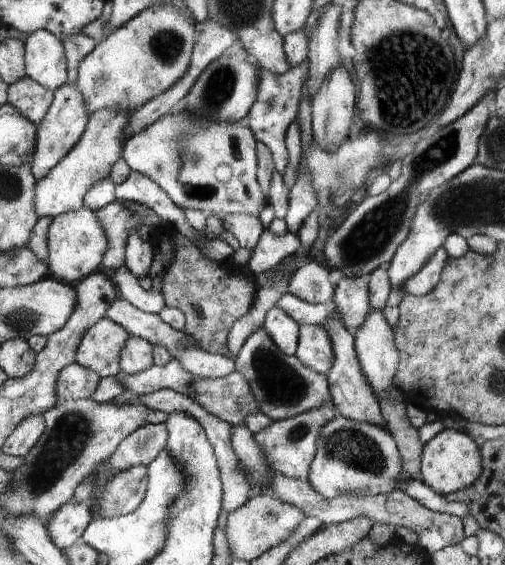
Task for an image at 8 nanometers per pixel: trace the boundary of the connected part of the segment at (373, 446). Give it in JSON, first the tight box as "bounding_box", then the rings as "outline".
{"bounding_box":[306,412,405,499],"outline":[[[336,412],[330,422],[320,427],[315,455],[308,467],[306,481],[324,499],[338,495],[352,497],[372,496],[390,493],[399,488],[405,480],[400,477],[402,463],[392,436],[372,423],[358,423],[344,419]]]}

